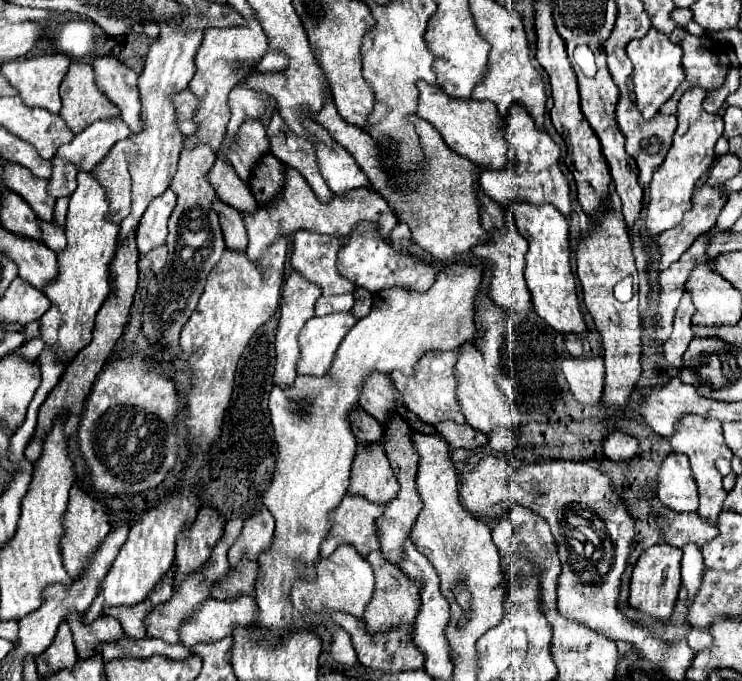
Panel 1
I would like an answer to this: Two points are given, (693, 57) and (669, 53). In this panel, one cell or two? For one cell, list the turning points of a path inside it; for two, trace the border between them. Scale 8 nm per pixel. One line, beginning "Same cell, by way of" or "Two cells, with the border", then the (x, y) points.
Two cells, with the border (659, 113), (662, 104), (666, 103), (666, 100), (672, 96), (676, 88), (685, 80), (685, 70), (683, 65), (681, 65), (683, 50), (669, 35)

